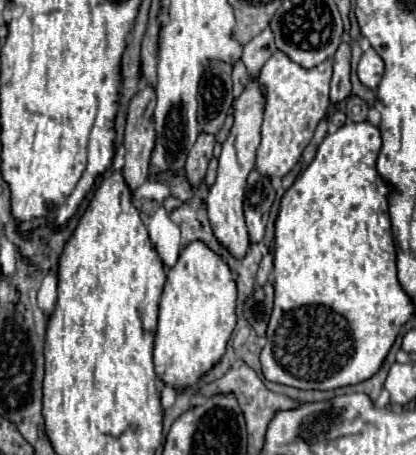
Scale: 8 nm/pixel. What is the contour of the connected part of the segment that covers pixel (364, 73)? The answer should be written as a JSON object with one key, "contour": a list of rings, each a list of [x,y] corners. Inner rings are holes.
{"contour":[[[368,49],[368,51],[362,55],[356,73],[358,73],[360,83],[362,83],[364,87],[368,87],[368,89],[374,91],[374,89],[378,87],[380,79],[382,79],[384,61],[380,59],[380,55],[378,55],[374,49]]]}

